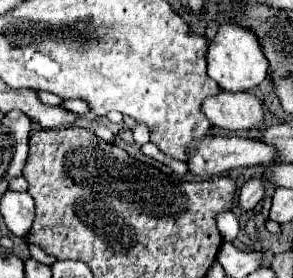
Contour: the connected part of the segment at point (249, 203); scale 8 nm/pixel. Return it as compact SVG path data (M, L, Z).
M250 178L240 190L240 208L252 210L264 198L264 180Z

